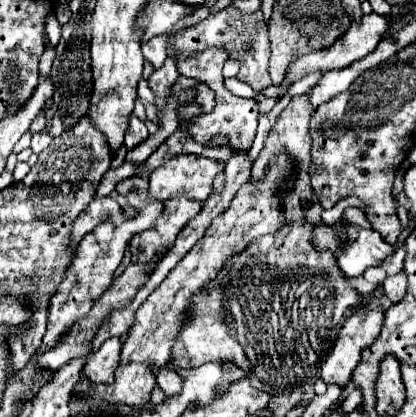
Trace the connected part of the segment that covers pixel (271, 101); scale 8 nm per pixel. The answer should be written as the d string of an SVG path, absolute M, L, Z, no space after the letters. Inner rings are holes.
M256 95L254 99L258 101L258 111L260 113L270 113L272 107L280 101L280 97L264 97L264 95Z

